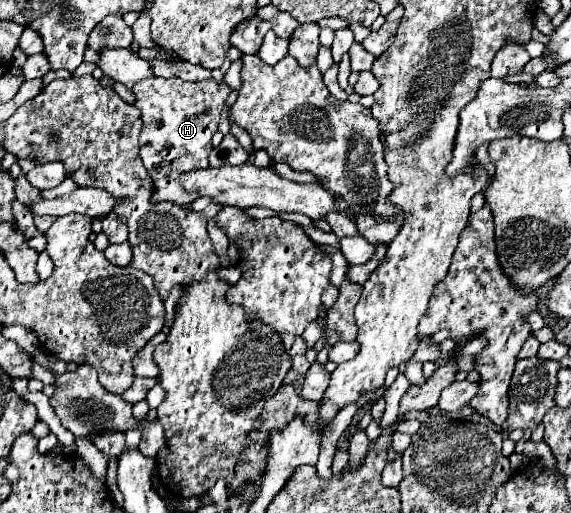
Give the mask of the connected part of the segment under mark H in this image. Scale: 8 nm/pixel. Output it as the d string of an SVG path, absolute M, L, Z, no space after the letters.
M154 77L144 79L134 87L136 103L142 119L140 133L140 157L152 177L152 203L172 201L176 205L188 205L198 195L186 195L178 187L178 171L190 171L208 167L208 155L212 151L212 135L218 131L220 111L226 103L230 87L216 83L214 79L188 83L178 77Z

